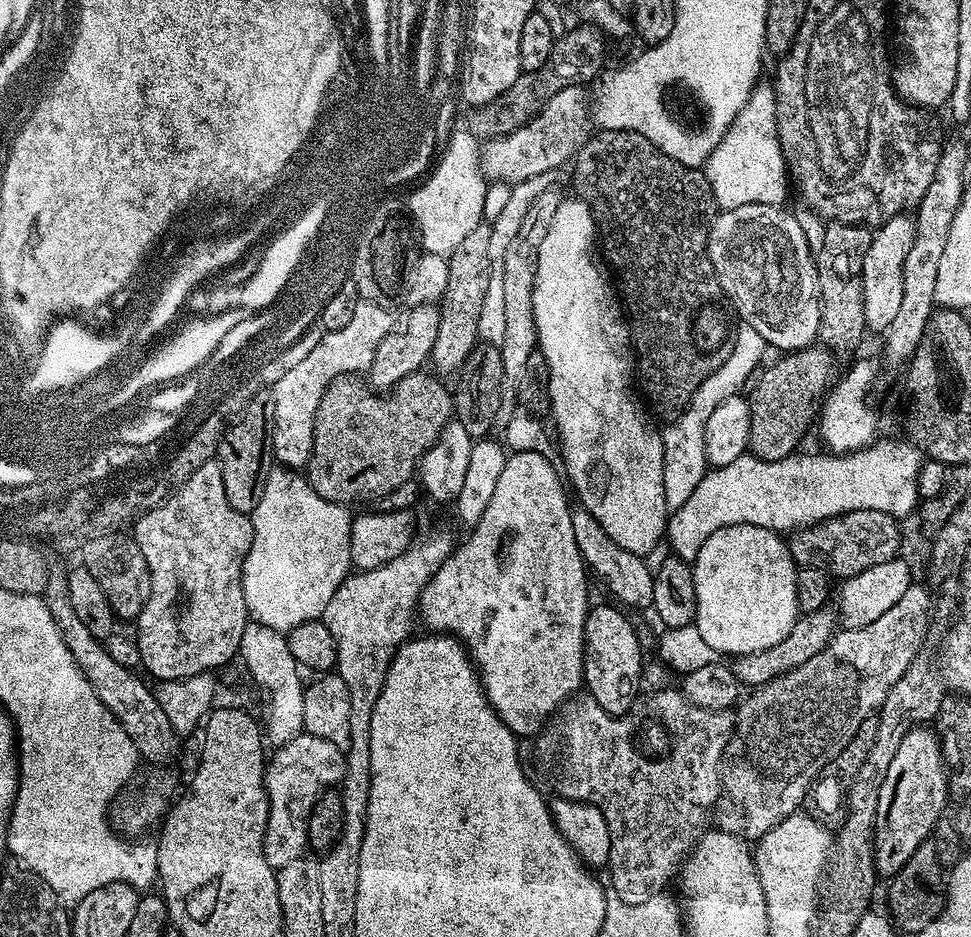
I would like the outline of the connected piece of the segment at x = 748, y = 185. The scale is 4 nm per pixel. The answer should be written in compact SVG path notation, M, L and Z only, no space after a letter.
M757 83L746 106L724 135L722 142L704 163L703 174L710 182L712 193L721 209L751 204L785 203L790 188L790 165L784 159L778 130L778 102L771 83Z

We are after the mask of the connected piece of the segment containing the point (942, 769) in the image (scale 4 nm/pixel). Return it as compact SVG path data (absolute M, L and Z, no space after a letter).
M928 726L909 730L890 761L890 770L886 770L886 778L878 794L876 871L881 877L896 876L898 870L910 862L914 850L931 837L932 829L945 815L944 807L950 801L948 773L940 738L935 731Z

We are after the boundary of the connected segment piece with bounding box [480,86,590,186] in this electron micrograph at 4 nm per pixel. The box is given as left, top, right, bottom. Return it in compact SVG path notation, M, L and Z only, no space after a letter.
M566 86L566 90L558 90L558 94L554 94L554 98L550 98L550 102L542 106L540 113L530 122L526 122L526 126L487 141L480 153L481 170L489 181L500 181L509 186L521 184L526 178L534 178L543 172L556 172L564 163L567 165L575 157L581 144L588 139L590 135L588 124L590 128L589 89L584 86Z

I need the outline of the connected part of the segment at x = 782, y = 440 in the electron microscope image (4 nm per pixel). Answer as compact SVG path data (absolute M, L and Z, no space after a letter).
M809 346L779 358L781 360L774 361L768 369L765 367L759 373L760 381L758 376L751 385L752 396L747 397L750 406L748 452L766 462L781 460L797 451L796 447L803 442L808 427L811 424L813 427L838 376L837 353L827 346Z

